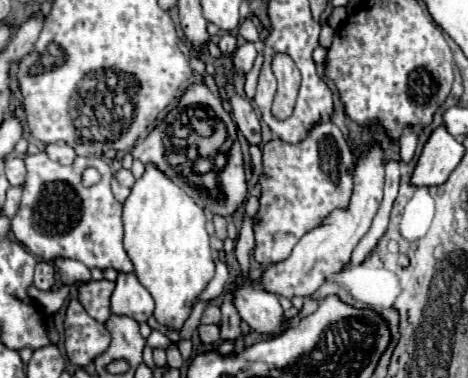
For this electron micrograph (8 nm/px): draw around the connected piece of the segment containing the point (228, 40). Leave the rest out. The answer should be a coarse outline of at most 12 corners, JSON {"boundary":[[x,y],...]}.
{"boundary":[[222,33],[218,47],[228,55],[236,49],[236,37]]}

